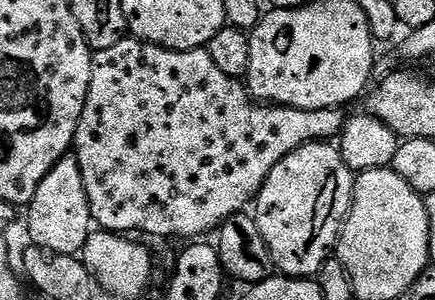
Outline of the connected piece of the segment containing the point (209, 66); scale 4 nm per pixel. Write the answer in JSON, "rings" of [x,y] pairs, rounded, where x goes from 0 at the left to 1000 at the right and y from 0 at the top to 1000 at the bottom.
{"rings":[[[290,127],[264,140],[264,153],[253,160],[234,160],[216,183],[214,230],[209,233],[209,287],[200,300],[200,340],[191,353],[191,380],[182,393],[182,420],[177,443],[168,463],[168,493],[172,517],[186,550],[186,577],[195,583],[195,630],[200,633],[200,673],[209,687],[209,713],[214,717],[214,743],[225,763],[244,773],[267,773],[271,780],[324,780],[315,773],[336,773],[343,787],[444,787],[434,793],[471,793],[478,773],[497,777],[515,747],[522,727],[531,727],[543,707],[566,703],[589,670],[591,653],[600,640],[600,623],[609,613],[614,580],[623,580],[623,567],[632,567],[632,553],[641,553],[641,540],[651,540],[651,527],[660,527],[660,513],[669,513],[678,500],[687,500],[701,480],[722,473],[756,473],[768,460],[782,457],[784,437],[793,427],[798,397],[795,377],[784,360],[745,360],[743,367],[687,367],[685,360],[660,360],[653,347],[621,347],[616,340],[593,340],[572,313],[572,297],[547,257],[513,247],[513,233],[503,233],[501,210],[494,193],[485,193],[478,157],[441,160],[428,173],[405,173],[398,160],[368,160],[361,147],[336,147],[331,133],[313,127]]]}

